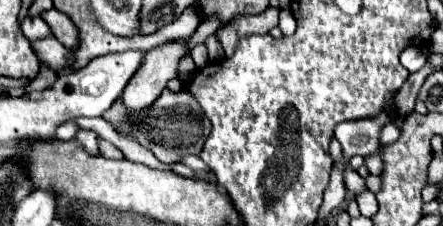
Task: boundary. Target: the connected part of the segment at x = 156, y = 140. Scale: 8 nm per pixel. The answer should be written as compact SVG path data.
M164 90L162 96L154 102L154 106L142 114L130 114L122 106L122 100L116 100L114 106L108 110L108 114L104 114L104 118L112 122L120 134L138 138L138 142L142 142L148 150L152 150L154 156L164 164L180 162L188 154L200 154L210 134L210 120L186 90L180 92Z

